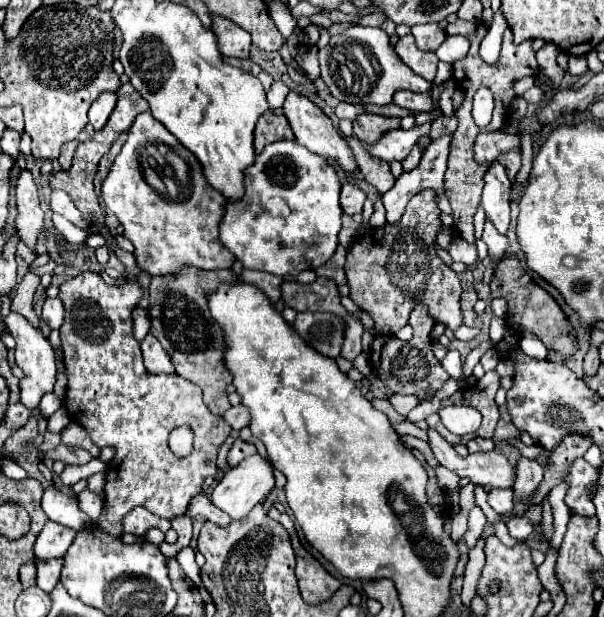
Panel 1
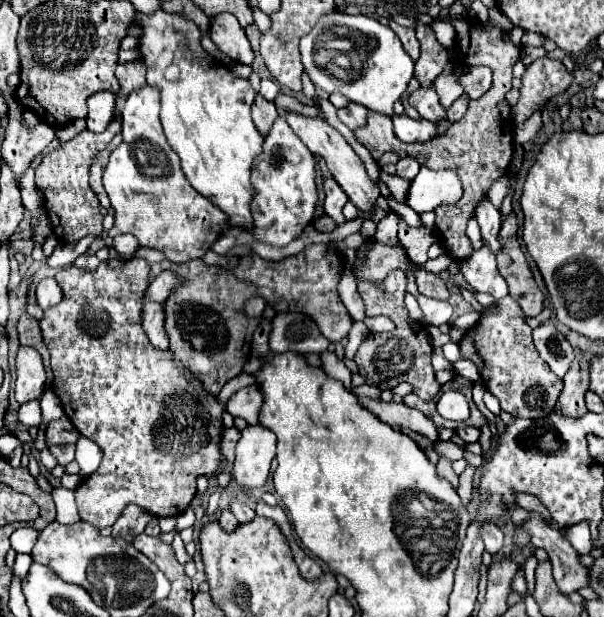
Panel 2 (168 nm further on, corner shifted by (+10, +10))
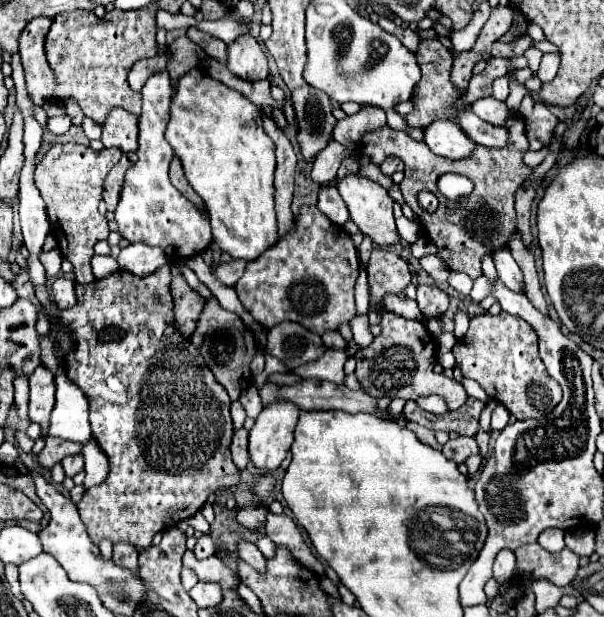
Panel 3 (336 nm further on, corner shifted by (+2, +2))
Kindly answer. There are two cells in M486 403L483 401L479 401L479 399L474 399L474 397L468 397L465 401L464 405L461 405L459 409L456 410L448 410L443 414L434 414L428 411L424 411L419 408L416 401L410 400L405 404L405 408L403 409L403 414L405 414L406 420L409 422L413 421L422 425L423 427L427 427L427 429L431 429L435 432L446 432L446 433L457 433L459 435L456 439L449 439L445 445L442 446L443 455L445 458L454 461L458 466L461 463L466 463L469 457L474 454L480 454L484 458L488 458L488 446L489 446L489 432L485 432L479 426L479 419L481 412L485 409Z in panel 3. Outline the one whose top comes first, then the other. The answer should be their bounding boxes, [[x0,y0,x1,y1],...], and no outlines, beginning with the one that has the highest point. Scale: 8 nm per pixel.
[[403,397,489,458],[442,436,480,466]]

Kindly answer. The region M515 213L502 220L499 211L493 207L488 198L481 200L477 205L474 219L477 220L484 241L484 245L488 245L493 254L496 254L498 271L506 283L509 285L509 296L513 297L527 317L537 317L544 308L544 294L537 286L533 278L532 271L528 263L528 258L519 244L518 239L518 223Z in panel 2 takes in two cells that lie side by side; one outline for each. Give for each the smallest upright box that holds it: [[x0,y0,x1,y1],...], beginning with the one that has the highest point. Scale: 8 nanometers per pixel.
[[474,198,502,254],[496,213,544,317]]

